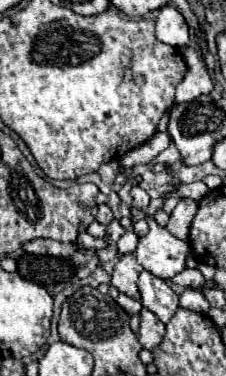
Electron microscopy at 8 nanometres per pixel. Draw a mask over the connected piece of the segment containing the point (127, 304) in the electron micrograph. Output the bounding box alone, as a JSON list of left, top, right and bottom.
[116,293,142,315]

